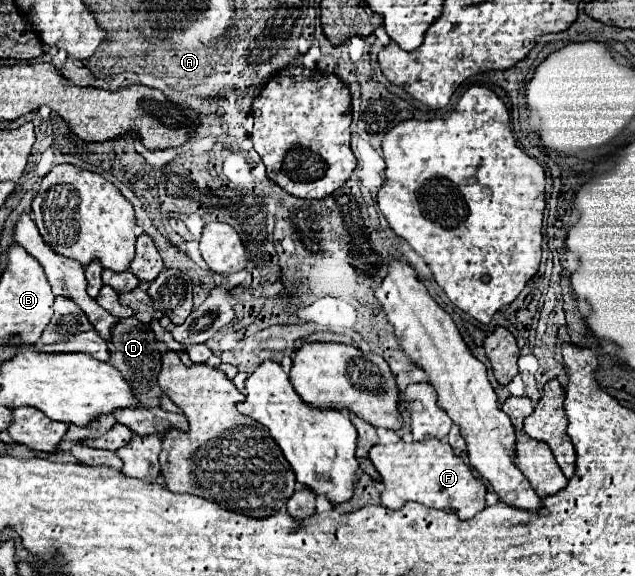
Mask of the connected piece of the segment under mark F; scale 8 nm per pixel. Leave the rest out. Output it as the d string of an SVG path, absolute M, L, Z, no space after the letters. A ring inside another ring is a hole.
M427 438L411 444L403 440L385 446L377 444L371 448L369 458L385 484L381 502L391 510L403 508L403 504L413 500L439 510L455 510L455 514L461 520L467 520L487 506L485 484L473 474L473 470L461 460L461 456L453 452L453 448L447 442L441 442L437 438Z

